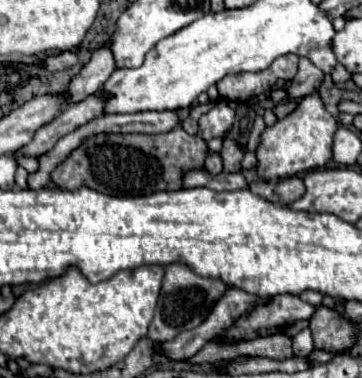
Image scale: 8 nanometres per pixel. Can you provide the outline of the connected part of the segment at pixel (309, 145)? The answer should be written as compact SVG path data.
M317 93L307 95L305 99L301 99L299 107L293 113L289 113L285 119L277 121L275 125L267 127L261 133L259 147L255 151L257 177L265 181L275 181L281 177L291 177L323 167L331 159L331 141L335 129L337 129L337 119L325 111L319 95Z

